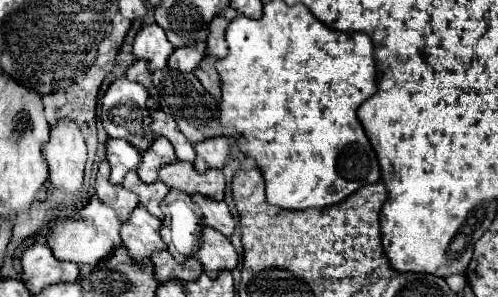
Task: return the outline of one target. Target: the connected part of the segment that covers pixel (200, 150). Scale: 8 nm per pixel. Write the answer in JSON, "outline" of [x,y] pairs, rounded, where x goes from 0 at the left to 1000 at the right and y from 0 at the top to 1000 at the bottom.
{"outline":[[[436,458],[424,471],[408,471],[392,485],[392,572],[396,579],[412,579],[420,566],[448,566],[456,525],[460,525],[460,478],[452,458]]]}

